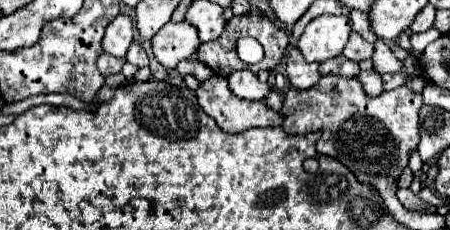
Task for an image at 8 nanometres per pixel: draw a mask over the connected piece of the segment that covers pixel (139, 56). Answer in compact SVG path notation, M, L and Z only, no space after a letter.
M136 40L132 42L132 48L126 52L126 60L128 60L130 64L138 66L138 68L148 66L148 54L146 54L144 46L142 46L140 42L136 42Z

